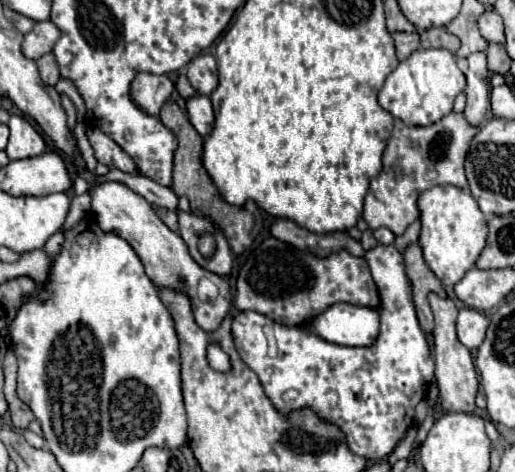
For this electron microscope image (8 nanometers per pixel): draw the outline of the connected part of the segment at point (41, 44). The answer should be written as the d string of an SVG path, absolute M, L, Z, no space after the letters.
M51 20L37 22L35 28L29 34L25 34L21 50L23 50L23 54L27 58L39 60L43 54L49 54L53 50L53 46L59 40L59 36L61 36L61 32Z

